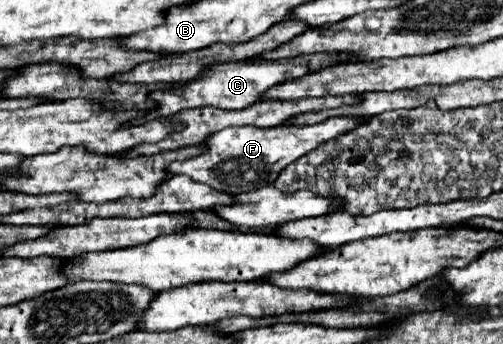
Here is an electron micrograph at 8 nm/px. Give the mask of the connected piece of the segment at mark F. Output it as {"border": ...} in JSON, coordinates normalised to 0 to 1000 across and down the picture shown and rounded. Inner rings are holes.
{"border":[[[658,340],[650,352],[626,358],[626,363],[563,363],[563,369],[455,369],[443,375],[427,392],[419,392],[408,422],[416,427],[412,445],[372,462],[372,468],[348,468],[336,480],[336,503],[340,509],[372,509],[384,526],[396,532],[412,532],[423,538],[435,555],[455,555],[455,561],[479,561],[479,555],[507,555],[511,544],[527,544],[527,538],[543,538],[543,526],[551,520],[551,509],[583,468],[590,468],[594,456],[610,451],[614,439],[622,439],[626,427],[634,427],[638,416],[650,416],[654,404],[666,404],[670,392],[686,392],[686,381],[702,381],[702,369],[730,358],[730,340]]]}

